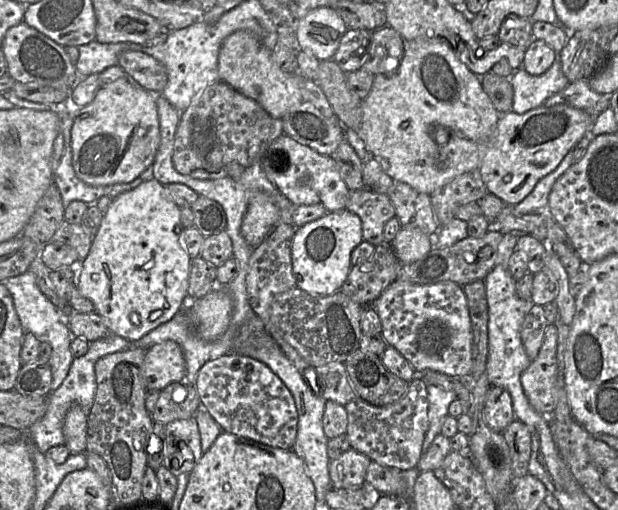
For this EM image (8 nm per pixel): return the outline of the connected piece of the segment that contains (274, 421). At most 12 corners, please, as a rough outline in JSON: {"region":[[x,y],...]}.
{"region":[[227,353],[200,368],[222,431],[293,449],[295,401],[266,364]]}

